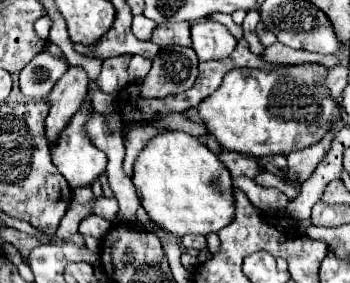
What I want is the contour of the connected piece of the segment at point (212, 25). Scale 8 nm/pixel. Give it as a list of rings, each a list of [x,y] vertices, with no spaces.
[[[216,21],[194,23],[192,43],[200,61],[224,59],[236,47],[236,39],[232,37],[232,33],[222,23],[216,23]]]

